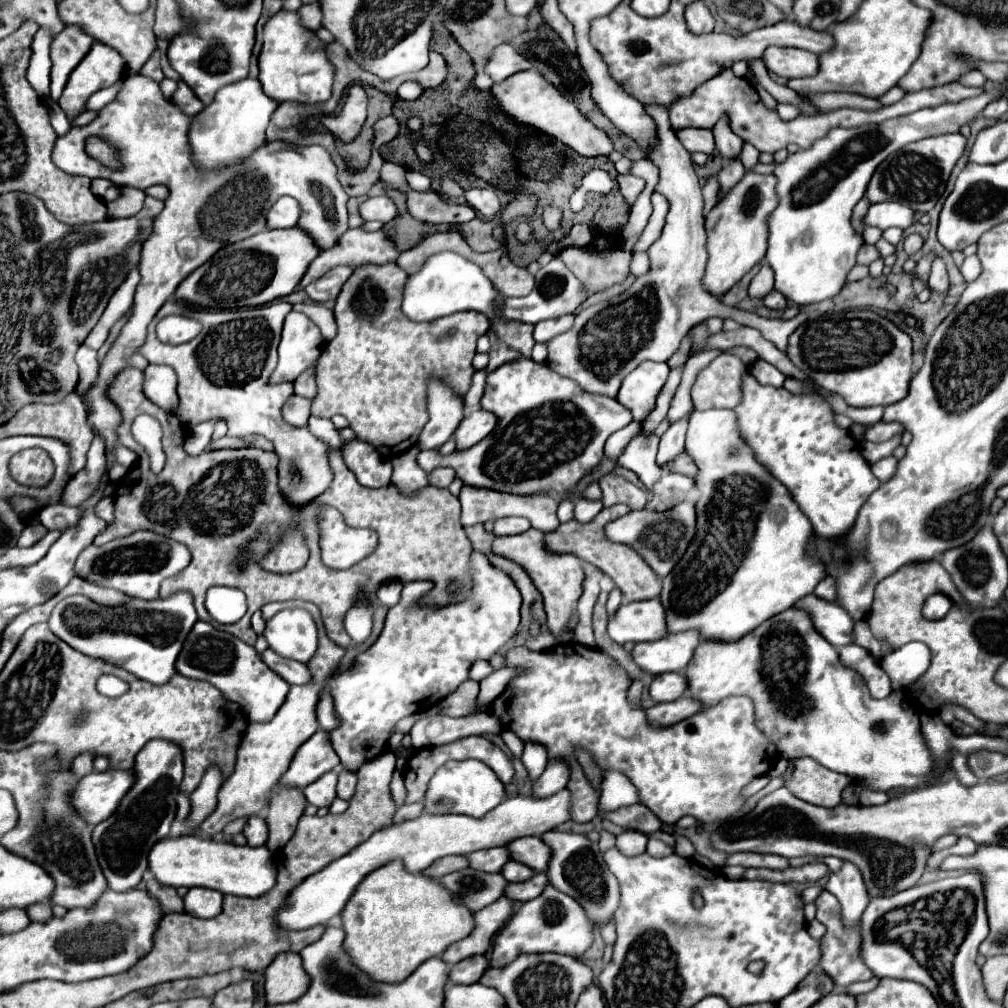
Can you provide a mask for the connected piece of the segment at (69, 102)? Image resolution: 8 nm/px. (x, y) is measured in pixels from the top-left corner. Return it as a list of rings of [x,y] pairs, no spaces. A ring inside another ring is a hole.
[[[94,42],[90,52],[72,70],[58,104],[72,120],[82,112],[86,100],[94,92],[116,84],[124,76],[126,76],[126,62],[120,56],[120,52],[110,48],[108,44]]]

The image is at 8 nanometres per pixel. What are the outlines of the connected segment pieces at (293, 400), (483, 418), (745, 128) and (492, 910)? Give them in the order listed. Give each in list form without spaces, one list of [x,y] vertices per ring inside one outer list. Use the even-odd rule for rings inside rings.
[[[293,394],[284,404],[284,420],[288,420],[288,424],[306,424],[310,418],[310,406],[312,406],[310,398]]]
[[[482,408],[466,412],[466,416],[462,418],[460,426],[454,432],[456,452],[468,450],[474,444],[478,444],[484,436],[488,436],[488,432],[492,432],[494,426],[496,426],[496,416],[492,416],[492,412],[484,412]]]
[[[724,68],[714,78],[706,80],[698,88],[694,88],[694,92],[690,96],[676,98],[670,104],[670,122],[672,122],[674,130],[682,130],[682,128],[688,128],[688,126],[694,126],[694,128],[712,128],[722,116],[728,116],[730,128],[732,128],[734,134],[738,134],[744,142],[752,144],[760,152],[774,154],[776,150],[782,150],[788,144],[798,144],[800,148],[810,148],[816,140],[826,136],[836,126],[840,126],[840,128],[856,128],[860,124],[880,124],[880,122],[884,122],[888,118],[912,114],[912,112],[916,112],[920,108],[932,108],[932,106],[946,104],[946,102],[960,102],[964,98],[972,98],[972,96],[978,96],[978,94],[984,94],[984,88],[968,88],[968,86],[962,86],[958,82],[952,82],[952,84],[946,84],[946,86],[940,86],[940,88],[920,90],[920,92],[914,92],[914,94],[906,94],[900,102],[896,102],[892,106],[878,108],[878,110],[840,108],[836,112],[814,114],[814,116],[800,114],[794,120],[784,122],[784,120],[780,120],[776,110],[768,110],[762,104],[758,92],[754,90],[754,86],[752,86],[752,82],[748,78],[738,78],[738,76],[734,76],[734,72],[730,68]]]
[[[502,896],[500,900],[496,900],[496,904],[490,904],[488,908],[482,908],[476,914],[476,928],[474,932],[452,944],[444,954],[442,960],[448,964],[456,964],[468,956],[476,956],[476,954],[486,954],[488,948],[492,946],[494,936],[498,934],[498,930],[510,920],[512,916],[512,900]]]

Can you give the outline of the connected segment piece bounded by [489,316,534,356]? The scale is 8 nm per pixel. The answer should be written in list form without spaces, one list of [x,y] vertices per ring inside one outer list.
[[[498,316],[489,323],[498,332],[498,338],[502,342],[506,342],[510,348],[518,350],[522,356],[530,356],[532,346],[534,346],[534,340],[532,340],[532,328],[534,326],[522,322],[506,322]]]

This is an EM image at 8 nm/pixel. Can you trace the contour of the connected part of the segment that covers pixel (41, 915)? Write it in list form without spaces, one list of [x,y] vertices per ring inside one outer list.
[[[40,902],[40,904],[32,904],[26,908],[30,920],[50,920],[52,916],[52,906],[48,902]]]

